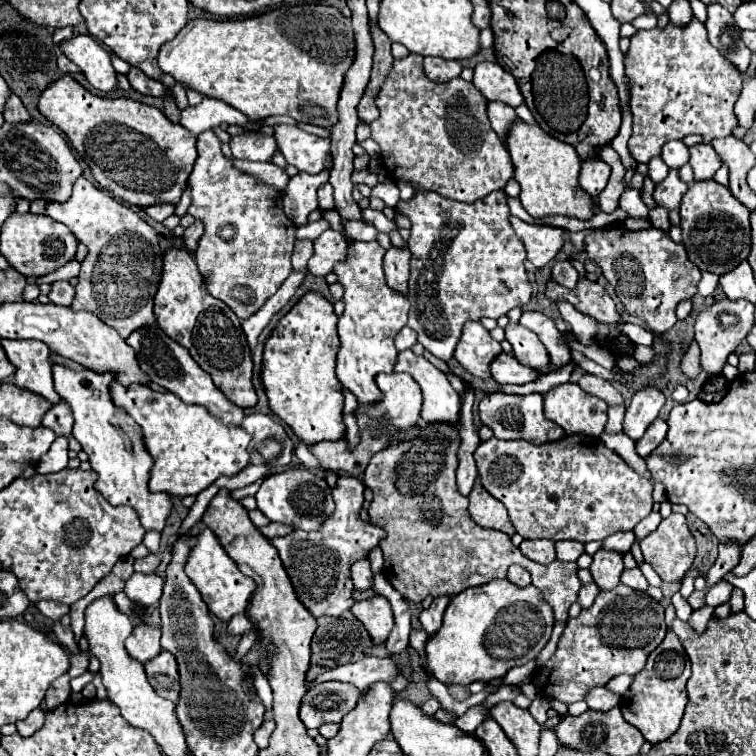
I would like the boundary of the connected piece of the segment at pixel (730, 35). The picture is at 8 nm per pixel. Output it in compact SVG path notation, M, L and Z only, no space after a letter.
M709 4L707 12L709 16L705 28L709 32L709 42L723 54L723 58L733 62L733 66L737 66L737 70L745 74L749 68L751 50L739 40L739 30L737 26L733 28L735 22L731 12L721 4Z

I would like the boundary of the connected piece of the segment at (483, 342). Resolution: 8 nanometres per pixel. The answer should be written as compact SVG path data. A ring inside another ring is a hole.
M467 322L463 328L463 336L457 344L455 358L473 376L491 378L489 364L501 352L503 352L501 344L491 338L489 330L481 322Z

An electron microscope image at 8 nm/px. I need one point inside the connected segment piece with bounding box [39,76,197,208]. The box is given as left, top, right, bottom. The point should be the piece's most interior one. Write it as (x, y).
(133, 151)

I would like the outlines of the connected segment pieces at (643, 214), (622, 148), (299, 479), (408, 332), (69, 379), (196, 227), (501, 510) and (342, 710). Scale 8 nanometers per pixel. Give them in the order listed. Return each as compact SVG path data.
M627 170L627 174L625 174L627 190L619 198L619 208L625 210L625 212L629 212L631 218L647 218L649 216L649 208L643 204L639 190L631 188L631 176L633 176L633 172Z
M629 109L622 113L622 123L617 136L612 140L612 148L619 154L626 169L637 170L637 162L633 159L628 148L628 141L632 134L632 112Z
M289 468L289 470L267 476L259 492L255 494L255 500L257 500L257 508L271 522L289 524L301 530L317 530L323 524L323 520L335 510L331 488L327 486L325 478L321 474L309 472L307 468Z
M401 328L401 332L397 334L397 338L395 338L395 348L399 350L399 352L403 352L403 350L409 350L413 344L417 342L417 334L411 330L411 328Z
M53 366L55 376L55 390L57 394L69 404L75 426L73 436L79 440L83 450L89 456L91 468L97 472L97 490L107 498L113 506L133 506L141 518L145 530L161 532L165 520L171 510L171 496L169 494L153 494L147 488L149 472L153 468L153 458L145 450L145 440L141 438L141 430L133 426L133 418L125 414L119 406L113 404L109 384L113 380L111 374L93 374L91 370L73 372L63 366Z
M195 220L193 226L189 226L189 228L185 230L185 234L183 234L183 246L185 246L185 250L187 250L189 254L195 252L201 234L203 234L203 224L201 224L199 220Z
M477 480L473 484L473 490L469 494L469 516L473 518L473 522L477 522L483 528L491 528L491 530L499 530L505 532L509 536L515 534L515 528L509 520L509 512L507 508L493 498Z
M323 682L313 686L301 702L301 720L307 728L319 728L325 722L341 722L359 700L359 690L345 682Z

